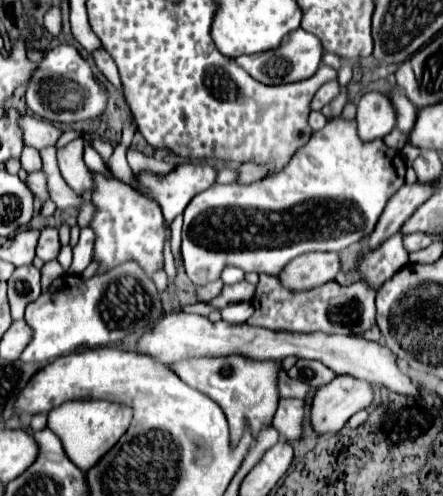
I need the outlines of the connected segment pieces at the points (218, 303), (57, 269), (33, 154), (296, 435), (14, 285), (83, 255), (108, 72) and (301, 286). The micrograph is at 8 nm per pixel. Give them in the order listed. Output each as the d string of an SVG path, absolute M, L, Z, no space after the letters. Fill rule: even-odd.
M238 282L238 284L232 284L232 286L224 286L220 296L216 296L214 300L210 300L210 304L218 310L230 306L230 304L238 304L238 302L250 302L252 296L254 296L254 290L256 286L250 284L250 282Z
M56 260L44 264L44 268L42 268L42 292L48 292L50 284L60 276L64 276L64 268Z
M24 146L20 160L22 169L28 172L39 171L42 168L39 151L35 148Z
M280 398L278 410L274 414L274 428L290 442L302 442L306 436L304 432L304 418L306 418L306 404L304 400L296 398Z
M30 266L16 268L8 280L8 304L12 320L24 318L24 308L30 304L30 292L38 292L36 288L30 290Z
M84 228L80 232L80 242L74 248L74 260L72 260L72 266L68 270L70 274L80 276L82 270L90 264L90 260L92 260L92 240L94 240L92 230L90 228Z
M100 50L100 52L94 52L94 62L98 66L98 70L108 78L108 82L118 90L122 92L122 80L120 80L120 74L118 74L118 68L114 64L114 60L110 58L110 54L106 50Z
M312 252L298 256L280 278L292 290L308 290L326 284L340 272L340 256L336 252Z

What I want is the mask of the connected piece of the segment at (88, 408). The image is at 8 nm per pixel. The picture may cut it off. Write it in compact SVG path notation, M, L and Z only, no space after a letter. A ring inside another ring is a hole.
M72 400L48 412L48 426L56 432L68 452L68 458L80 468L90 468L96 464L104 452L108 452L120 436L128 430L132 422L132 408L126 404L116 404L108 400Z

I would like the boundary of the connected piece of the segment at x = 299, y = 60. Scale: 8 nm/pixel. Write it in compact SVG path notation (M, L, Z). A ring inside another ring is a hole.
M298 28L290 32L276 50L250 54L250 56L238 56L236 64L242 66L254 80L262 84L288 84L288 82L300 82L314 76L314 72L318 70L322 62L322 54L324 54L324 48L320 40L314 34Z

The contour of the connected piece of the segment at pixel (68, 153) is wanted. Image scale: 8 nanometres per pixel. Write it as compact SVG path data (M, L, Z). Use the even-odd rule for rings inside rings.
M82 138L72 140L62 150L57 151L58 168L62 178L78 196L94 190L94 174L86 166L82 152L84 152L84 140Z

